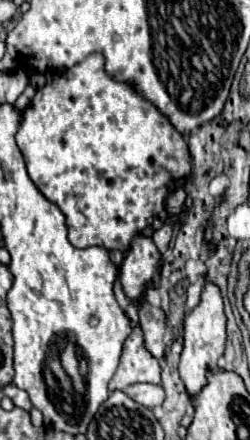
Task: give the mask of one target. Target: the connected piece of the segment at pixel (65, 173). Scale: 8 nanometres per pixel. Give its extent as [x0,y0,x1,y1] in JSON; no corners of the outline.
[16,53,194,251]

